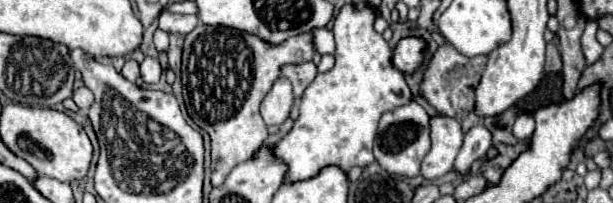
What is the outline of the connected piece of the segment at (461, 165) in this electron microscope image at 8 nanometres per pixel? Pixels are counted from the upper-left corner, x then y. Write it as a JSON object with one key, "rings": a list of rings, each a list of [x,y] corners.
{"rings":[[[475,125],[471,127],[465,137],[463,137],[463,147],[455,159],[453,171],[457,173],[467,173],[471,163],[479,157],[483,157],[487,153],[487,149],[491,147],[491,133],[483,127],[483,125]]]}

